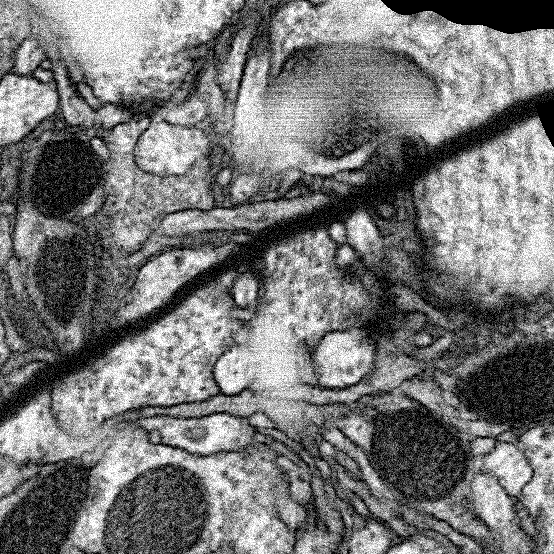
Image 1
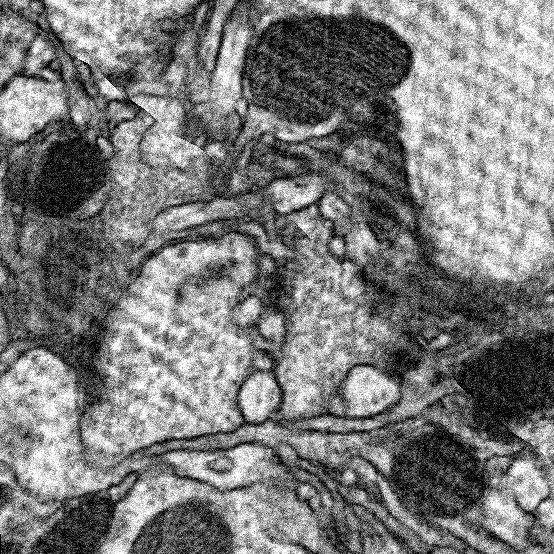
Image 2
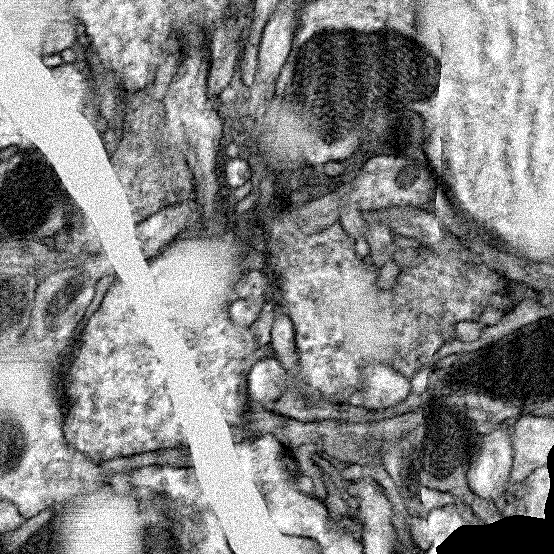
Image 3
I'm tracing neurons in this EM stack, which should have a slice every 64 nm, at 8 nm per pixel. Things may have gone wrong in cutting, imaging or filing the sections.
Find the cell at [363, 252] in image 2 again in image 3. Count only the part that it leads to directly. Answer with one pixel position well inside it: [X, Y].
[379, 237]

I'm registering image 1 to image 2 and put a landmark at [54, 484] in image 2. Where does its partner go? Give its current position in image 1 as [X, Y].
[26, 448]

